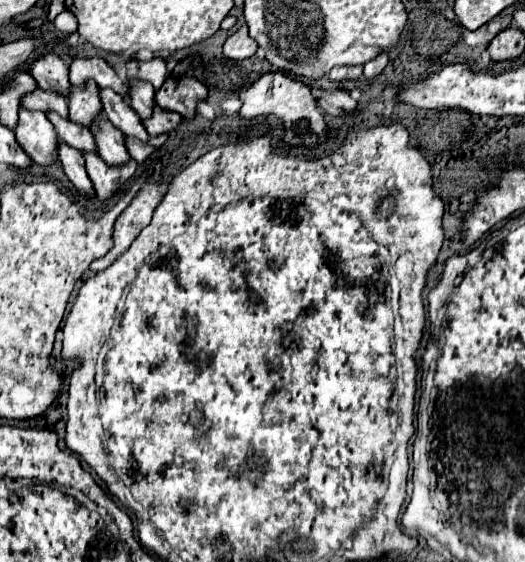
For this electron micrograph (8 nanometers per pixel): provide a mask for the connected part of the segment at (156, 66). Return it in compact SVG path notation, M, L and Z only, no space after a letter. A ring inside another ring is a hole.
M153 57L149 61L131 59L127 61L127 77L129 79L143 79L149 81L155 89L159 89L167 77L165 61L161 57Z

